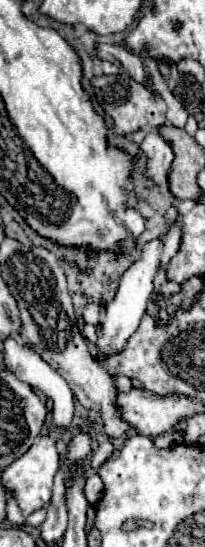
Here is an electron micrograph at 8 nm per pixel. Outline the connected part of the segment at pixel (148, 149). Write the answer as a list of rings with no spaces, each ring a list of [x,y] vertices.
[[[150,132],[146,134],[140,148],[148,156],[148,176],[152,176],[156,184],[162,182],[168,176],[168,168],[174,162],[174,152],[170,144],[162,138],[160,132]]]

